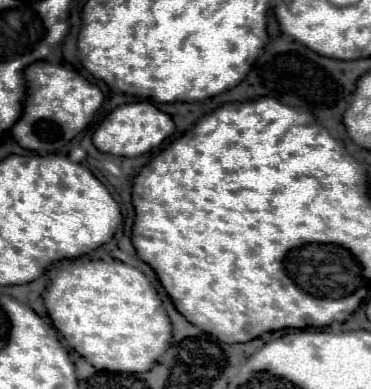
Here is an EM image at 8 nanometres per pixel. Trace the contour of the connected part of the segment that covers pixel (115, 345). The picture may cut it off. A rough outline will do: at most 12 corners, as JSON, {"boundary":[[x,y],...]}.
{"boundary":[[120,260],[58,268],[44,304],[94,368],[148,372],[172,326]]}

